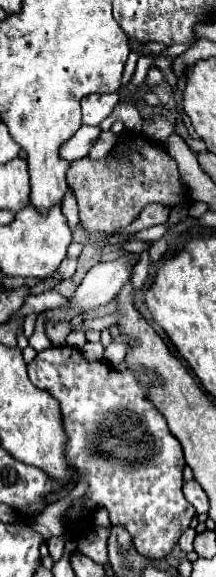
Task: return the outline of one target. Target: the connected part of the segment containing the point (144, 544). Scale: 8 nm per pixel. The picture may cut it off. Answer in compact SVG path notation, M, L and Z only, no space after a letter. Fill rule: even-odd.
M49 347L27 365L29 379L35 387L53 395L63 413L63 427L69 435L67 459L77 467L77 479L81 475L89 481L87 491L87 511L75 523L75 529L81 525L81 519L87 519L95 509L105 507L109 511L111 525L123 525L135 543L135 549L147 559L163 559L179 539L179 535L189 527L191 517L195 515L193 505L185 499L183 487L183 451L177 439L167 429L163 415L149 403L145 389L133 377L129 369L115 371L103 361L85 361L83 353L75 347Z

